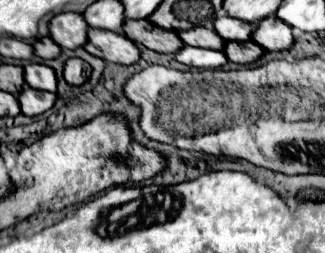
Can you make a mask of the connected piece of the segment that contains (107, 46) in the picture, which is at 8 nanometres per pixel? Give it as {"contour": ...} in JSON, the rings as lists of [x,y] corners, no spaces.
{"contour":[[[88,30],[88,42],[84,48],[106,60],[106,62],[116,62],[116,64],[136,64],[140,60],[140,50],[138,46],[126,38],[124,34],[116,32],[104,32],[104,30]]]}

